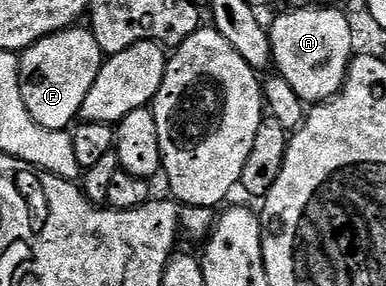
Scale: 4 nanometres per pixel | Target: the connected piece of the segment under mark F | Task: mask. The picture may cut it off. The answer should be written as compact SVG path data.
M80 29L59 30L19 55L22 100L26 100L30 116L42 124L42 128L68 130L80 118L82 100L86 100L86 92L94 88L94 80L98 80L98 72L106 61L91 29Z

